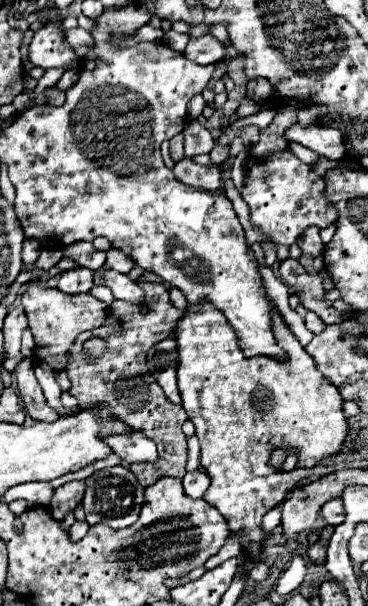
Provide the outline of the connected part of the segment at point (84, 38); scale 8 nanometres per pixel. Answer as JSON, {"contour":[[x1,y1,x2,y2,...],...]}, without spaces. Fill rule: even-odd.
{"contour":[[81,27,65,31,65,39,73,47,73,51,77,51,77,57,83,57,91,49,91,45,93,45,91,33,85,31,85,29,81,29]]}

